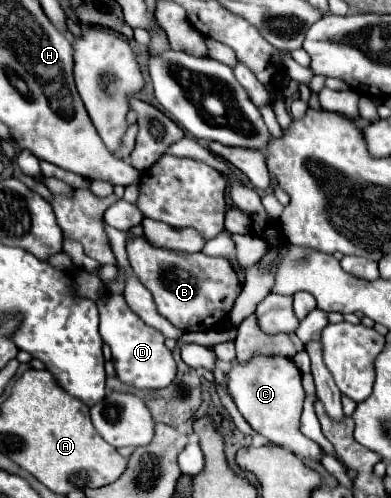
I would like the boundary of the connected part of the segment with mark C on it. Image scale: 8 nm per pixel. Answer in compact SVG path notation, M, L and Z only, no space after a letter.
M255 356L247 364L233 362L233 368L227 374L227 390L233 402L237 404L237 410L243 414L243 418L255 432L263 434L273 444L291 450L300 458L311 458L311 452L317 452L313 458L319 460L319 444L315 444L299 432L299 416L303 410L305 392L301 388L301 372L293 366L291 360L281 356Z

